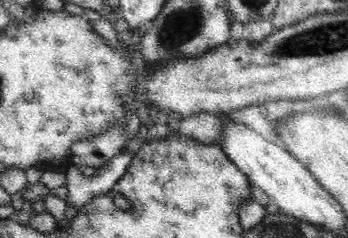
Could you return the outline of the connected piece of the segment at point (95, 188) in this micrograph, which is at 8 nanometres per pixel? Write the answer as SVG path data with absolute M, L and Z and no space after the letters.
M123 150L117 156L113 156L105 166L98 167L93 176L87 177L79 172L77 165L69 164L65 170L68 188L66 204L73 206L75 210L81 210L93 198L107 194L127 172L133 157L133 154Z

